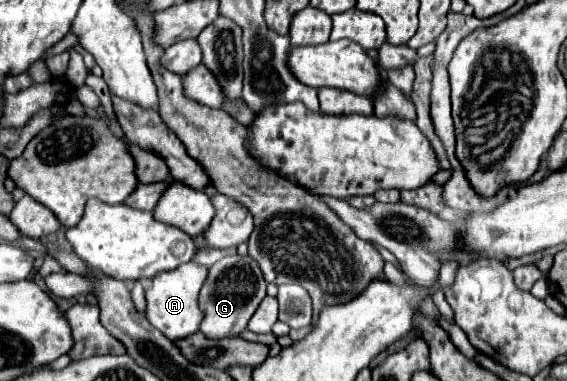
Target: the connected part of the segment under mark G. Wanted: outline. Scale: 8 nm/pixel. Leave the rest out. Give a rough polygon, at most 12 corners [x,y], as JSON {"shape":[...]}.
{"shape":[[252,257],[210,267],[200,289],[210,339],[240,335],[264,297]]}

